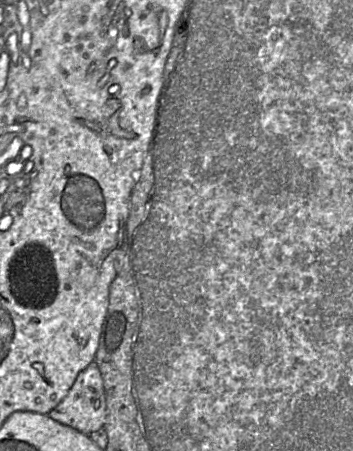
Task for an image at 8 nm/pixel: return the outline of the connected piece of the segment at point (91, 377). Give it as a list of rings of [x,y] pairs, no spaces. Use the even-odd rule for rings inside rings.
[[[92,361],[78,374],[67,396],[48,416],[88,435],[104,426],[106,409],[103,378],[96,362]]]

